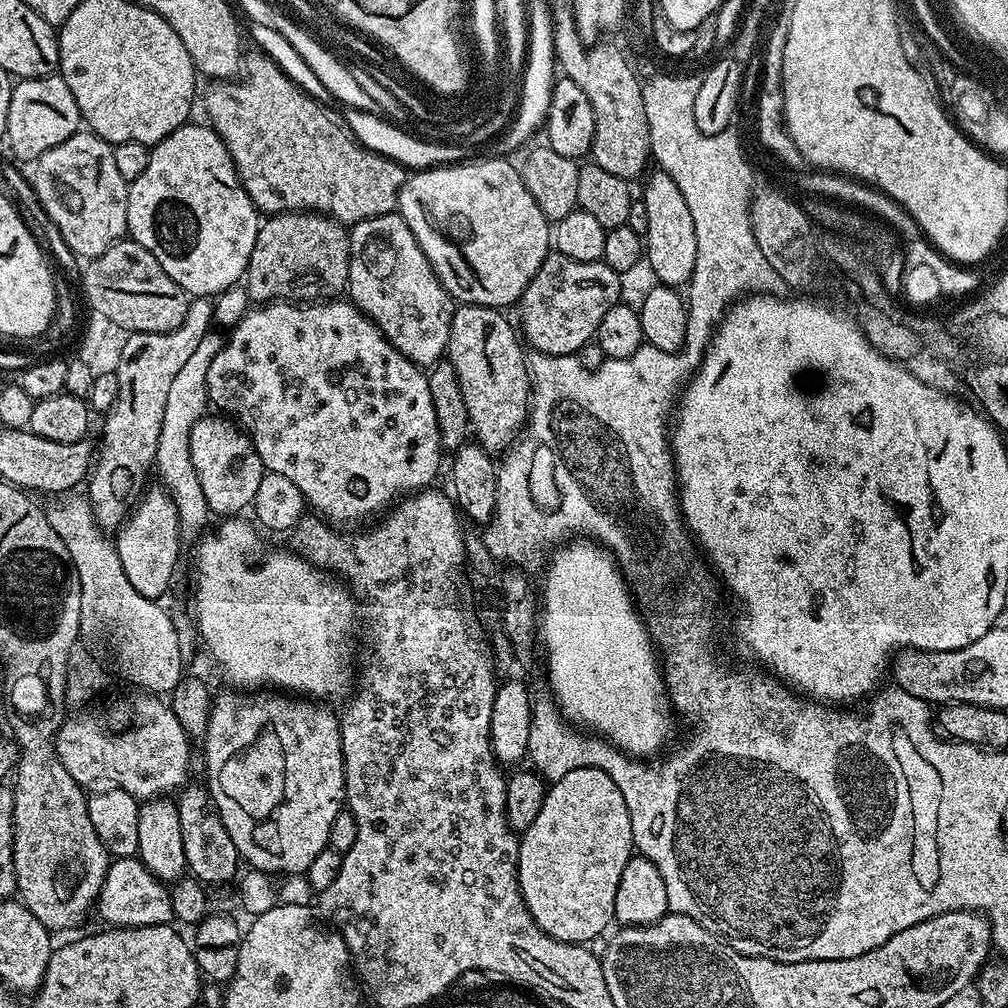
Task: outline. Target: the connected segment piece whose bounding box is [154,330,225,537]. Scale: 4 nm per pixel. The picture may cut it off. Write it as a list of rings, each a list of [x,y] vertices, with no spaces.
[[[209,330],[202,338],[202,342],[198,342],[192,357],[182,365],[182,370],[178,370],[174,383],[170,386],[170,394],[166,394],[166,414],[162,414],[162,434],[158,434],[154,468],[157,473],[160,471],[159,483],[167,489],[177,508],[177,520],[180,523],[181,533],[185,537],[192,535],[195,537],[209,527],[207,524],[210,513],[206,494],[202,494],[202,482],[198,482],[194,462],[190,462],[190,430],[209,411],[206,370],[210,370],[210,362],[214,362],[214,354],[222,350],[224,342],[223,335],[219,336],[216,330]]]

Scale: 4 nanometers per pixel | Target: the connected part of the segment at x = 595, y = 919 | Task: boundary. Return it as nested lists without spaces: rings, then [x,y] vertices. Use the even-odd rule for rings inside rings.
[[[579,768],[570,770],[561,780],[555,781],[545,791],[542,810],[538,810],[538,818],[530,822],[530,826],[519,837],[520,841],[520,861],[518,862],[518,878],[520,879],[520,893],[538,926],[546,930],[556,940],[561,940],[567,944],[587,945],[588,940],[595,936],[600,936],[604,931],[609,931],[608,923],[611,925],[614,920],[614,894],[618,894],[618,882],[622,878],[622,870],[626,870],[626,862],[634,854],[634,845],[632,842],[632,831],[630,830],[630,814],[626,810],[626,802],[622,799],[622,790],[614,786],[614,778],[597,768]]]

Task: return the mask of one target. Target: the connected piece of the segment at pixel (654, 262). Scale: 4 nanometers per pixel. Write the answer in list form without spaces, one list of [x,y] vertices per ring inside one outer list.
[[[656,170],[652,177],[647,177],[648,185],[644,188],[642,199],[646,206],[646,218],[648,219],[648,234],[646,237],[646,264],[652,267],[652,272],[659,283],[669,286],[687,285],[692,277],[694,262],[698,258],[698,238],[694,238],[694,218],[690,218],[690,206],[686,206],[686,198],[678,186],[674,186],[674,178],[663,170]]]

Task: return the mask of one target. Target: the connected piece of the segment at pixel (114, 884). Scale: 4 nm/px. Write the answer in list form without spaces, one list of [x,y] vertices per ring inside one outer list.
[[[136,856],[113,859],[102,882],[100,897],[96,899],[95,911],[113,928],[146,926],[147,924],[172,924],[172,893],[165,881],[158,879]]]

